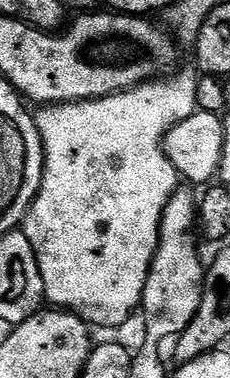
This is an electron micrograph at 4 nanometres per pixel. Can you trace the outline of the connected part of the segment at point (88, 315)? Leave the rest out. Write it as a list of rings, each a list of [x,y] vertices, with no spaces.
[[[193,68],[180,70],[178,69],[172,76],[158,76],[141,83],[140,86],[133,86],[130,90],[108,94],[106,98],[88,98],[85,102],[45,104],[38,109],[41,111],[36,111],[37,131],[45,149],[45,171],[39,192],[31,208],[25,214],[23,233],[27,236],[37,257],[39,272],[43,276],[44,301],[50,307],[68,310],[70,314],[78,314],[87,323],[116,324],[138,313],[141,294],[144,291],[144,285],[147,284],[149,266],[152,264],[153,254],[157,251],[157,241],[160,240],[161,217],[169,198],[179,189],[179,175],[163,149],[165,133],[175,124],[187,120],[187,116],[197,113],[199,109],[199,103],[197,103],[198,71]]]

